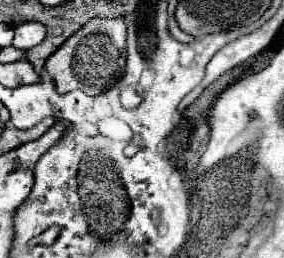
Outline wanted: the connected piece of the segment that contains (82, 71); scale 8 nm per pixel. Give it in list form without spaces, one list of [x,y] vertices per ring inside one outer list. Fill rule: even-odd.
[[[95,17],[87,21],[77,33],[73,33],[45,63],[47,73],[53,77],[59,93],[69,93],[79,89],[87,95],[99,95],[107,91],[125,69],[125,37],[127,25],[123,17],[101,19]]]

